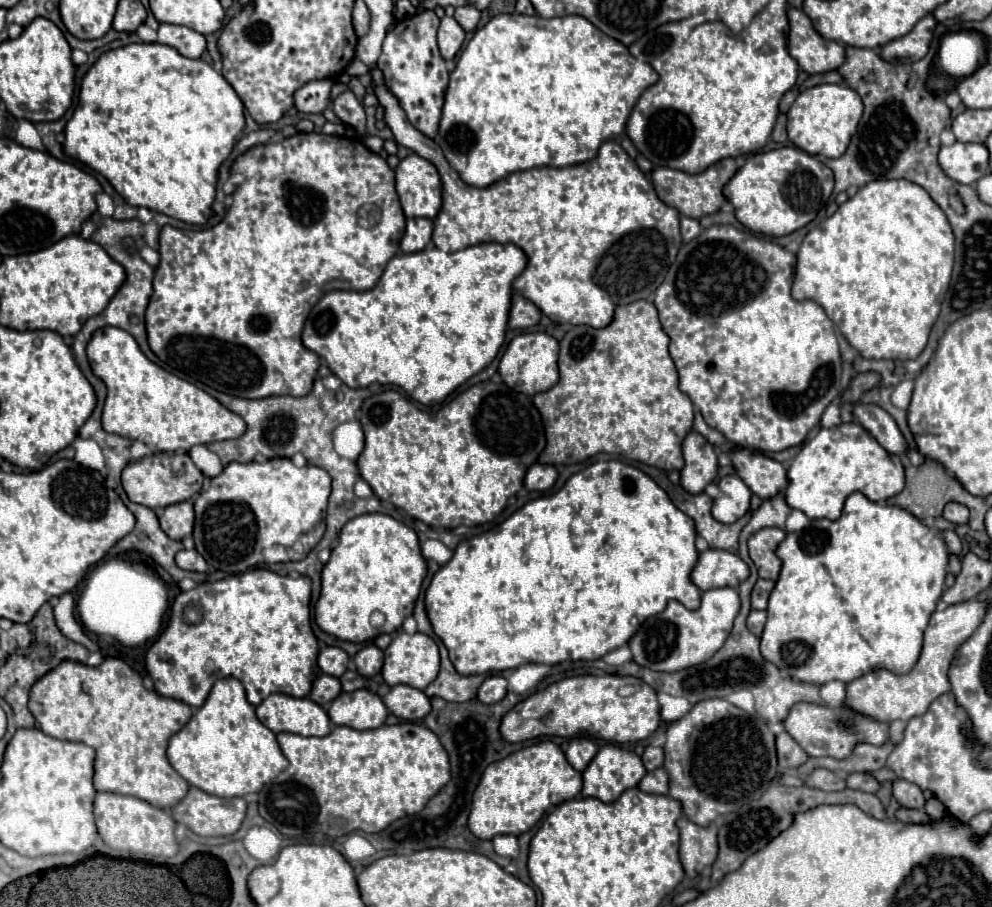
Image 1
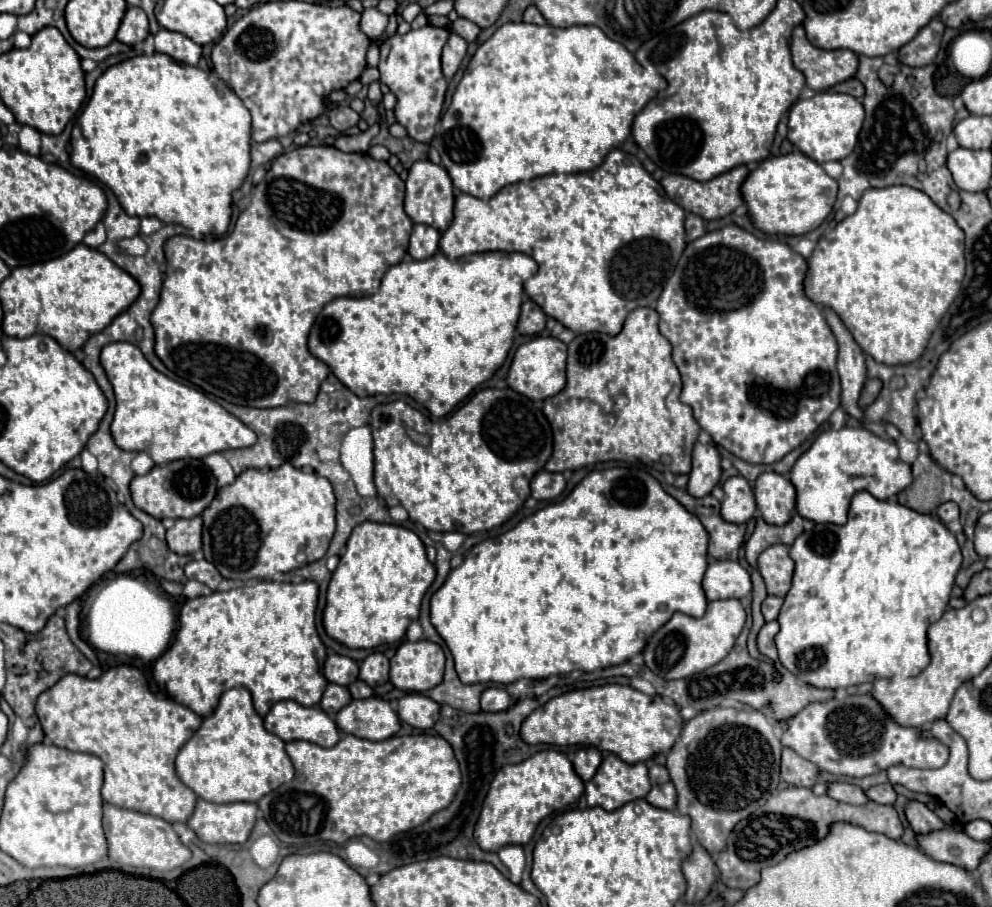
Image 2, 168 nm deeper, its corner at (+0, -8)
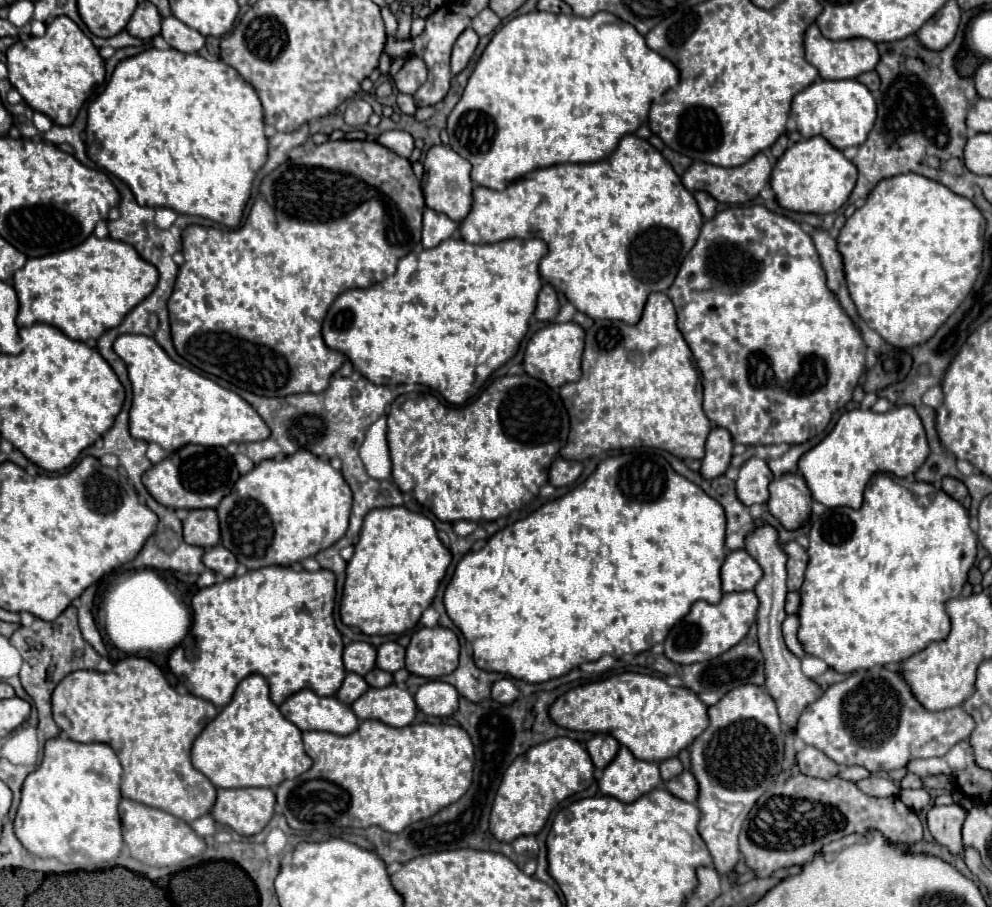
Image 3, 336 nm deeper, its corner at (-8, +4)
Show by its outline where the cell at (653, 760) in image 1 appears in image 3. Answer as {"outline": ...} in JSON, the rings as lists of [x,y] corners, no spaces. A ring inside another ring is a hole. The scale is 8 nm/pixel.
{"outline":[[[668,758],[668,760],[660,762],[660,774],[662,774],[664,782],[678,776],[682,770],[684,770],[684,766],[682,766],[682,762],[678,758]]]}

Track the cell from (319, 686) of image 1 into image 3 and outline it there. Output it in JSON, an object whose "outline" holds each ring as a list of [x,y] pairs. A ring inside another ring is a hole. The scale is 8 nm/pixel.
{"outline":[[[348,672],[346,678],[344,678],[344,682],[342,682],[342,686],[340,686],[340,690],[336,692],[336,698],[338,698],[340,702],[344,702],[344,704],[350,706],[350,704],[352,704],[358,696],[362,696],[366,690],[368,690],[366,680],[364,680],[360,674]]]}

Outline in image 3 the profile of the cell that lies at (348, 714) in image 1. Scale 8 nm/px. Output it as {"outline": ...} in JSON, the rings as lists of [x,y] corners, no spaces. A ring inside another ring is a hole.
{"outline":[[[394,684],[386,688],[370,688],[354,704],[354,714],[360,720],[380,720],[388,726],[408,726],[416,716],[414,696]]]}

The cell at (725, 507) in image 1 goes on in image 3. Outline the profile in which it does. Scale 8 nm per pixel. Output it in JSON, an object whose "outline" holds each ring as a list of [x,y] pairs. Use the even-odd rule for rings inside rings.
{"outline":[[[752,456],[744,462],[740,468],[738,480],[736,480],[736,496],[744,506],[752,504],[764,504],[768,500],[768,484],[774,476],[770,474],[770,468],[764,460]]]}

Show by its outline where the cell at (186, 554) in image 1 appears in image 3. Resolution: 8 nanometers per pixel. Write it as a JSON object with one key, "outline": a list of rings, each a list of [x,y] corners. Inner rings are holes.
{"outline":[[[212,546],[212,548],[206,548],[204,556],[202,556],[202,562],[206,568],[222,574],[224,578],[230,578],[234,576],[234,570],[236,570],[236,558],[234,554],[230,554],[230,550],[226,550],[224,546]]]}

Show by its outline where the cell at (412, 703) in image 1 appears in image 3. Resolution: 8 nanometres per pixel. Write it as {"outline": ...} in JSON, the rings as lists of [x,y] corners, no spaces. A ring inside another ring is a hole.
{"outline":[[[442,680],[422,684],[414,694],[416,706],[428,716],[452,716],[458,708],[458,692]]]}

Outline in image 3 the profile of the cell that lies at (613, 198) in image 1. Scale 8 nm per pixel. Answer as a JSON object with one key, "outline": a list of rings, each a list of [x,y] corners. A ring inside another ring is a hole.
{"outline":[[[628,134],[620,140],[616,152],[606,160],[606,162],[592,162],[592,164],[556,164],[550,168],[540,168],[534,170],[530,174],[526,174],[524,178],[512,182],[506,190],[496,192],[484,186],[474,186],[472,190],[472,210],[470,214],[460,222],[460,236],[462,240],[470,242],[470,244],[492,244],[492,242],[500,242],[500,240],[508,240],[508,238],[540,238],[548,244],[548,254],[544,258],[544,262],[540,264],[540,276],[552,284],[556,290],[560,290],[578,312],[590,316],[590,318],[600,318],[600,320],[622,320],[626,324],[634,324],[638,322],[638,318],[642,316],[642,308],[646,304],[646,298],[650,292],[666,292],[670,288],[670,284],[674,282],[678,268],[684,260],[684,256],[692,250],[696,238],[698,238],[698,230],[702,226],[702,214],[698,210],[698,204],[692,196],[692,192],[688,192],[682,182],[680,176],[672,170],[672,166],[668,164],[668,160],[650,146],[648,140],[642,140],[634,134]]]}

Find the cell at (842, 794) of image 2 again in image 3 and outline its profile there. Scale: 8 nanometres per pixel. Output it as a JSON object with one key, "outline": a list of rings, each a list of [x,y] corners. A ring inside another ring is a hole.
{"outline":[[[872,774],[870,778],[864,778],[864,780],[856,782],[856,786],[864,794],[868,794],[868,796],[880,796],[880,798],[884,798],[884,796],[896,796],[900,792],[900,786],[896,782],[892,782],[892,780],[884,778],[884,776],[878,776],[878,774]]]}

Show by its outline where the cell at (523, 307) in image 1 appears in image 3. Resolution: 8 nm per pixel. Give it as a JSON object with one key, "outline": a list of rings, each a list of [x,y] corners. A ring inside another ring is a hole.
{"outline":[[[544,284],[540,294],[538,294],[538,304],[536,304],[536,312],[534,316],[542,322],[552,322],[554,316],[558,314],[560,304],[558,304],[558,294],[550,284]]]}

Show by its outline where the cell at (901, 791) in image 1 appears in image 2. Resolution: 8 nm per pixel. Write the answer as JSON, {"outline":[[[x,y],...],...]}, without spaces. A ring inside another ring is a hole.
{"outline":[[[916,800],[908,804],[906,818],[908,818],[908,822],[916,834],[928,834],[928,832],[946,828],[946,824],[926,804],[916,802]]]}

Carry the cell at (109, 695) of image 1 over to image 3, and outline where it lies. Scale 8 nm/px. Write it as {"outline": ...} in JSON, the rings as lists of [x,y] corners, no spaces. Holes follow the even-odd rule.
{"outline":[[[128,656],[110,672],[68,674],[52,692],[52,714],[70,740],[104,742],[114,748],[124,768],[120,786],[124,798],[160,808],[188,824],[210,812],[216,788],[190,764],[190,748],[218,708],[192,694],[178,694],[150,660]]]}

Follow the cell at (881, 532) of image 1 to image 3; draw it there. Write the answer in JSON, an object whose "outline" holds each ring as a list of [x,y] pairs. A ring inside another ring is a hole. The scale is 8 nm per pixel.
{"outline":[[[876,474],[870,478],[866,490],[864,490],[864,502],[858,510],[850,508],[832,508],[826,510],[822,516],[818,516],[812,522],[810,534],[808,534],[808,568],[806,568],[806,578],[800,588],[800,628],[798,628],[798,642],[802,644],[804,652],[816,658],[822,658],[832,670],[842,672],[842,674],[852,674],[856,670],[868,670],[874,666],[882,666],[888,662],[902,662],[916,652],[924,650],[932,642],[940,642],[950,634],[950,618],[944,610],[944,604],[952,598],[958,598],[962,592],[962,586],[968,578],[968,570],[976,560],[976,534],[968,526],[968,514],[962,508],[960,502],[952,500],[946,492],[934,488],[934,484],[926,482],[916,482],[916,480],[906,480],[898,478],[894,474]]]}

